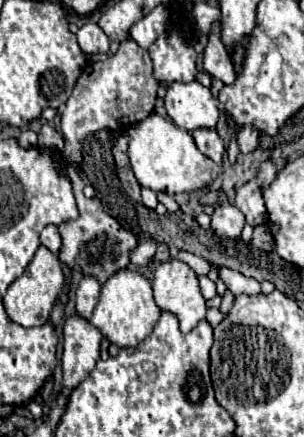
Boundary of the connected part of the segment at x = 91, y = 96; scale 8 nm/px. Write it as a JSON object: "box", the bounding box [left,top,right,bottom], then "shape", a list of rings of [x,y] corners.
{"box":[62,41,158,167],"shape":[[[136,41],[120,43],[116,55],[106,61],[88,63],[82,75],[76,81],[76,87],[66,101],[66,109],[62,109],[62,131],[64,131],[64,155],[76,167],[82,161],[80,143],[100,131],[124,131],[134,123],[142,121],[152,113],[156,101],[158,83],[152,75],[152,59],[146,49],[138,47]]]}

